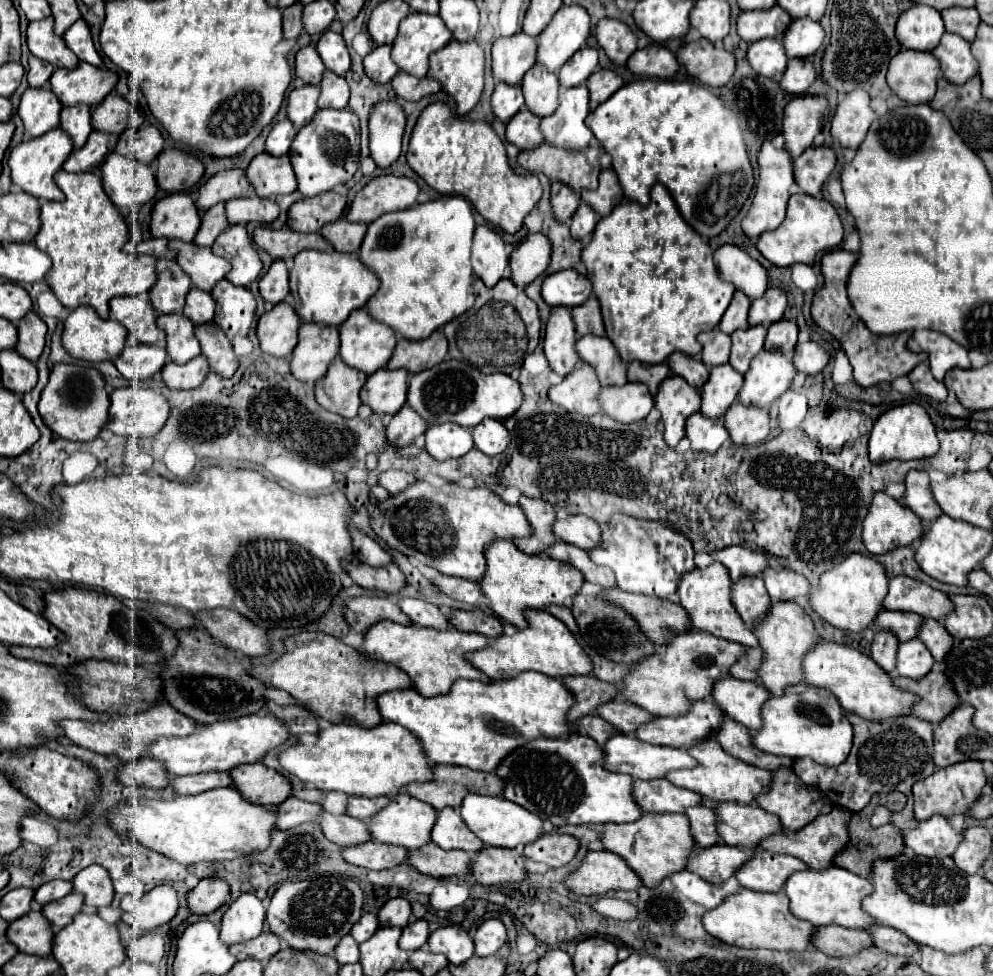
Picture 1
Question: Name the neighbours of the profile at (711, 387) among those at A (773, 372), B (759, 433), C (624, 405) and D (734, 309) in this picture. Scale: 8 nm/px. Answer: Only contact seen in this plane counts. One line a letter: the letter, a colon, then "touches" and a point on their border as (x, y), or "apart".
A: touches (740, 388)
B: touches (729, 407)
C: apart
D: apart

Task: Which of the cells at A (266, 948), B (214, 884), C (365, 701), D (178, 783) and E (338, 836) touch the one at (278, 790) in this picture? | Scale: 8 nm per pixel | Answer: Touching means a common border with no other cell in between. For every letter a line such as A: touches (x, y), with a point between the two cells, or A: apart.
A: apart
B: apart
C: apart
D: touches (232, 778)
E: apart

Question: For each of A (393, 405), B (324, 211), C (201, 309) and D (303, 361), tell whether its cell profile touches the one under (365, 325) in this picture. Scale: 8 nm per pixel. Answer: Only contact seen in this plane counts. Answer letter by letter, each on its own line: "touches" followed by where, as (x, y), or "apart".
A: touches (376, 370)
B: apart
C: apart
D: touches (339, 340)

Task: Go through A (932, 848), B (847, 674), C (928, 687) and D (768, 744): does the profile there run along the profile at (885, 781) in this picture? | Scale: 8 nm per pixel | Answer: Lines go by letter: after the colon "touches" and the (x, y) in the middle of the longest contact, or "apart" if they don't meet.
A: touches (911, 827)
B: touches (877, 721)
C: touches (923, 719)
D: touches (847, 755)

